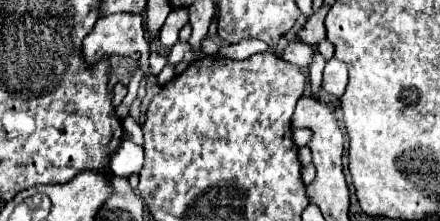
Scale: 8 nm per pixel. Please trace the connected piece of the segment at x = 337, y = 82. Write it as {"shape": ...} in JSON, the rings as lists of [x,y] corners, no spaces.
{"shape":[[[330,58],[326,62],[324,68],[324,80],[322,80],[322,88],[332,94],[332,96],[342,96],[346,90],[346,82],[348,82],[348,68],[342,60]]]}

